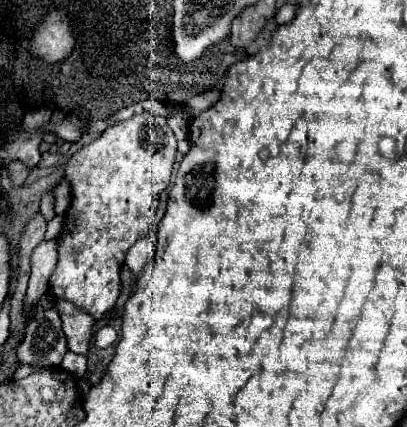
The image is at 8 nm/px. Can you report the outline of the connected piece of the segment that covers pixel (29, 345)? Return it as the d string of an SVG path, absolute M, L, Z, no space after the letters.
M38 310L26 326L26 336L16 348L18 364L28 364L36 368L58 366L68 352L66 336L62 332L62 322L58 312Z

